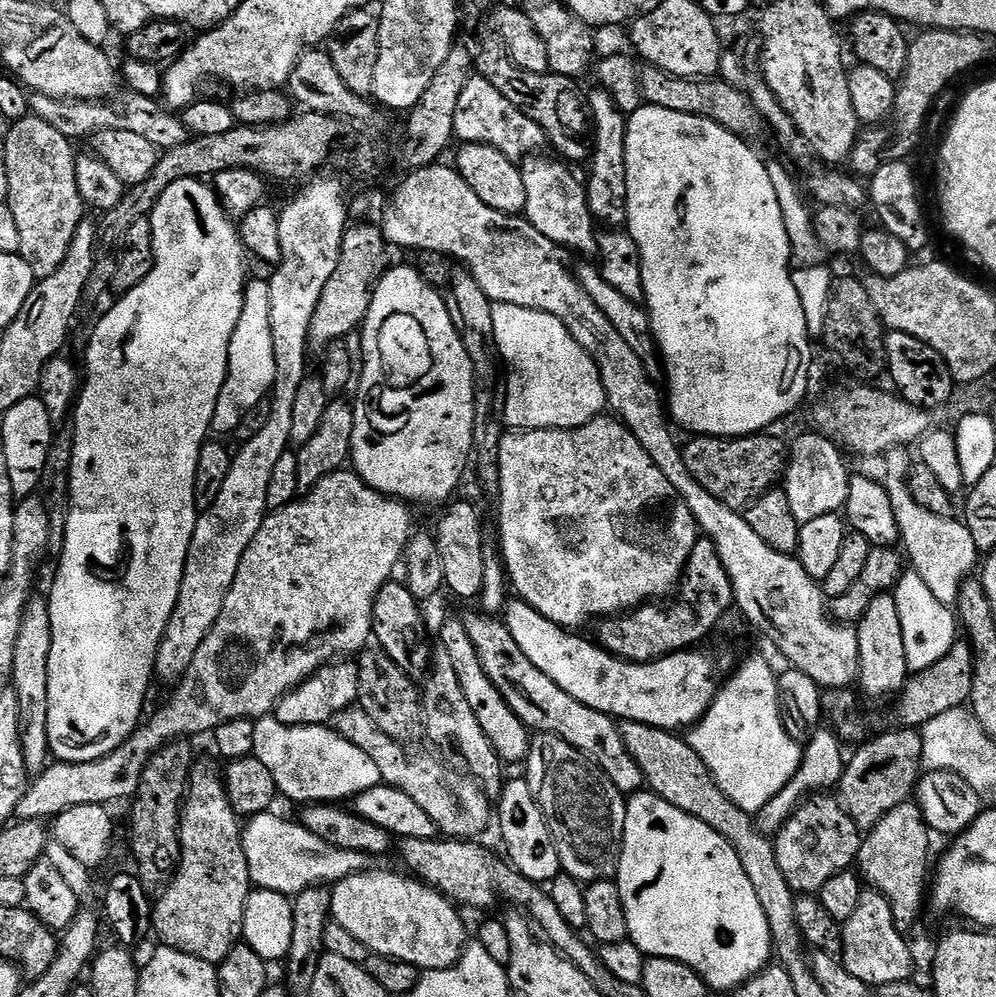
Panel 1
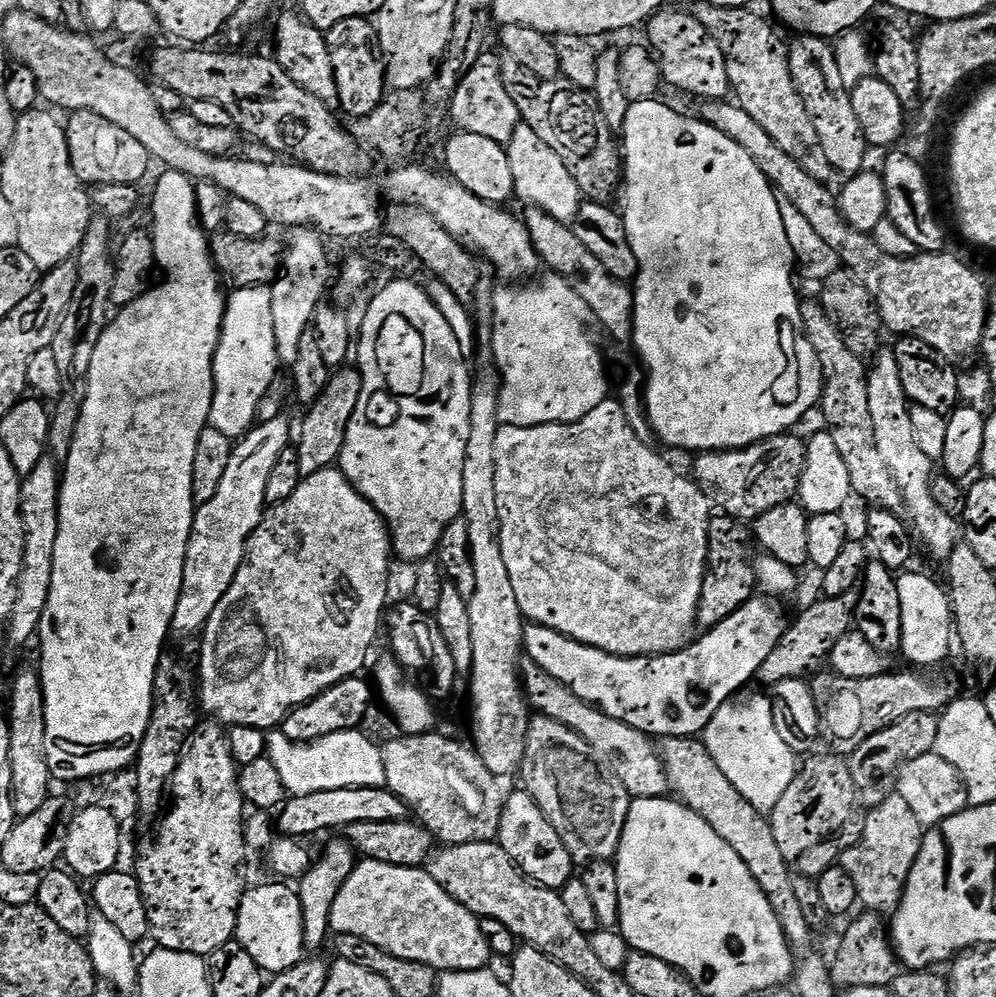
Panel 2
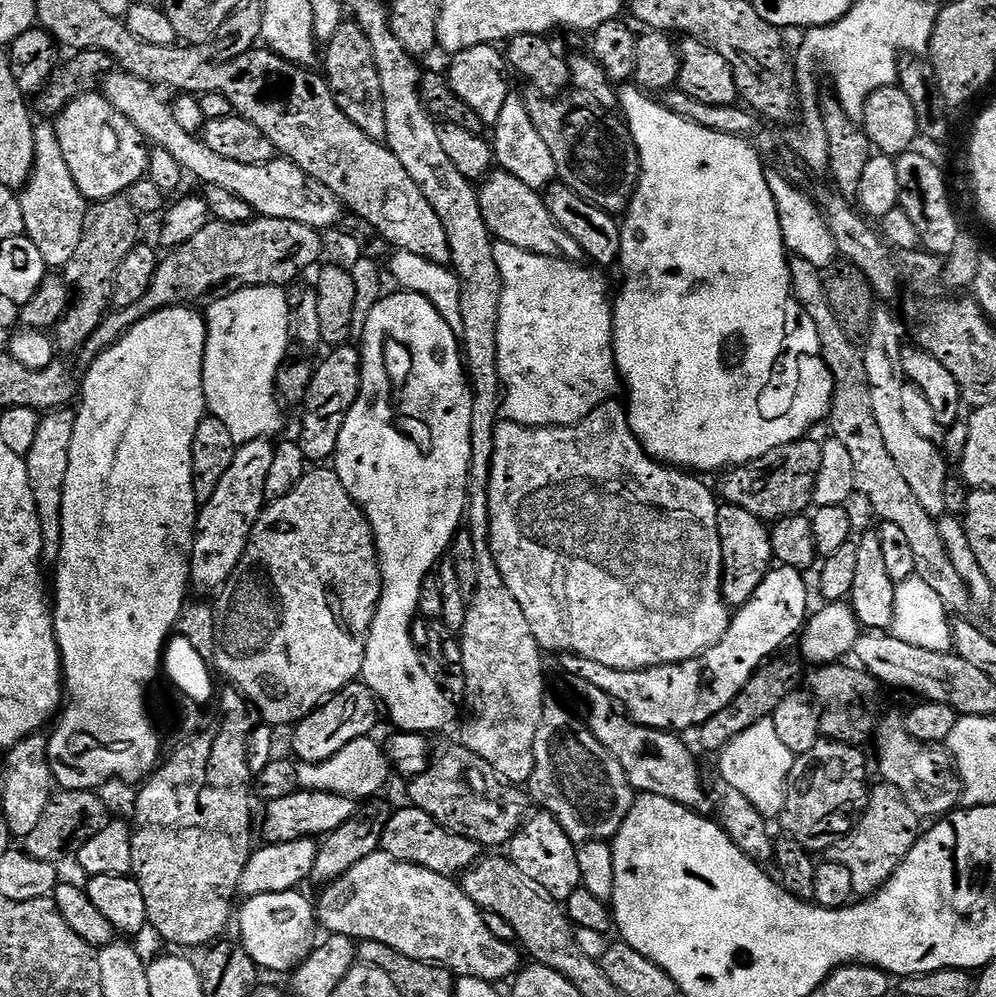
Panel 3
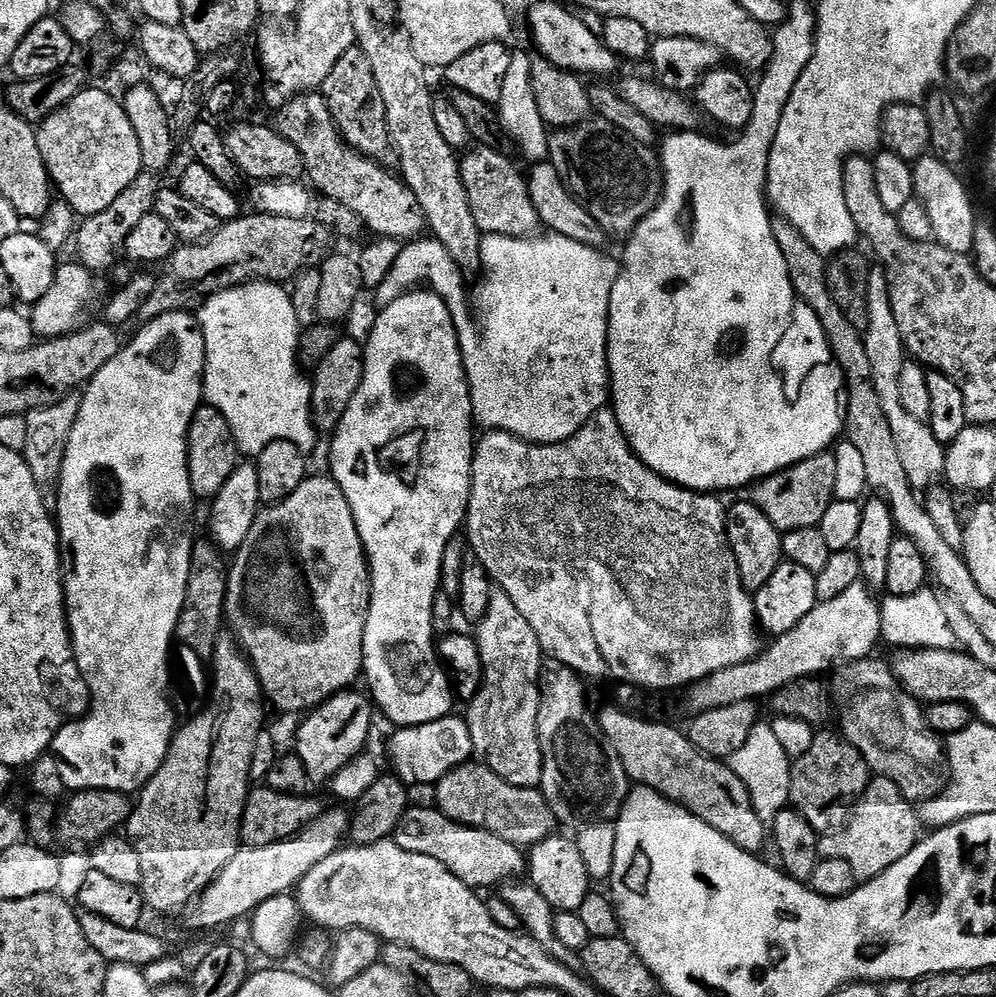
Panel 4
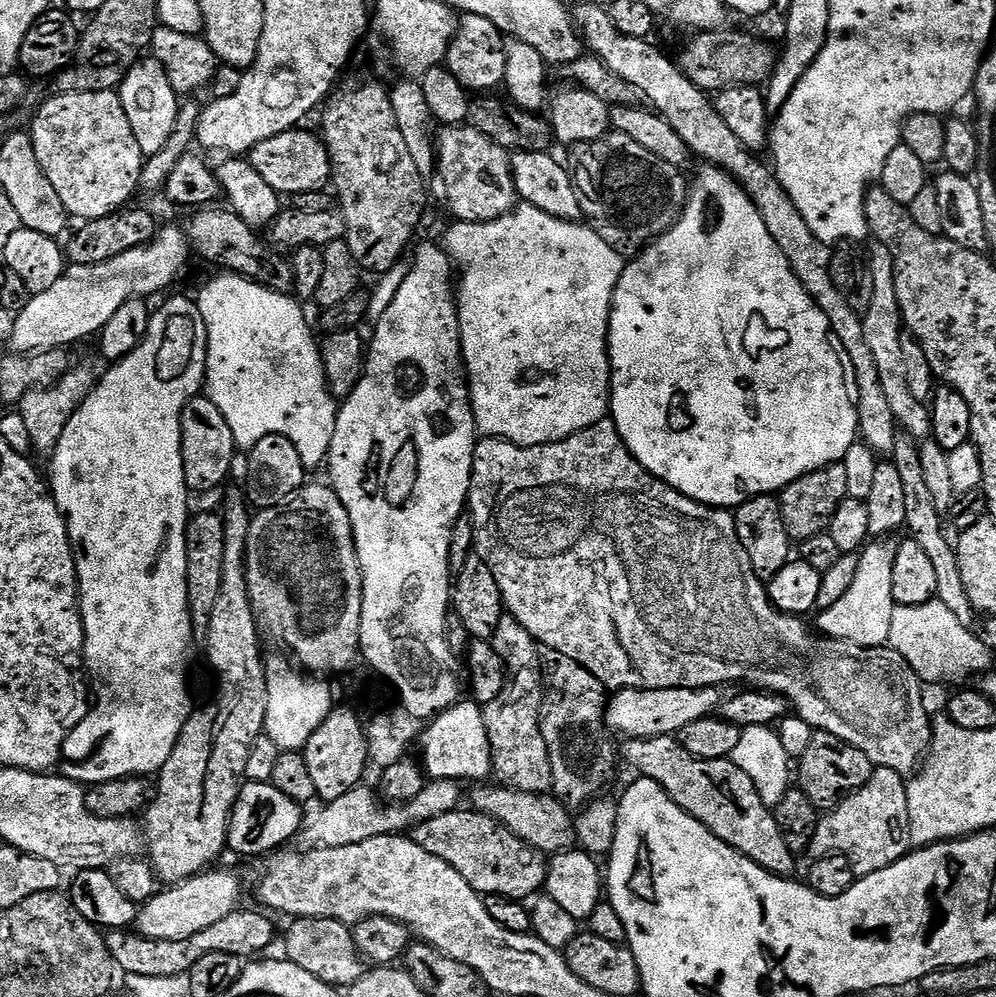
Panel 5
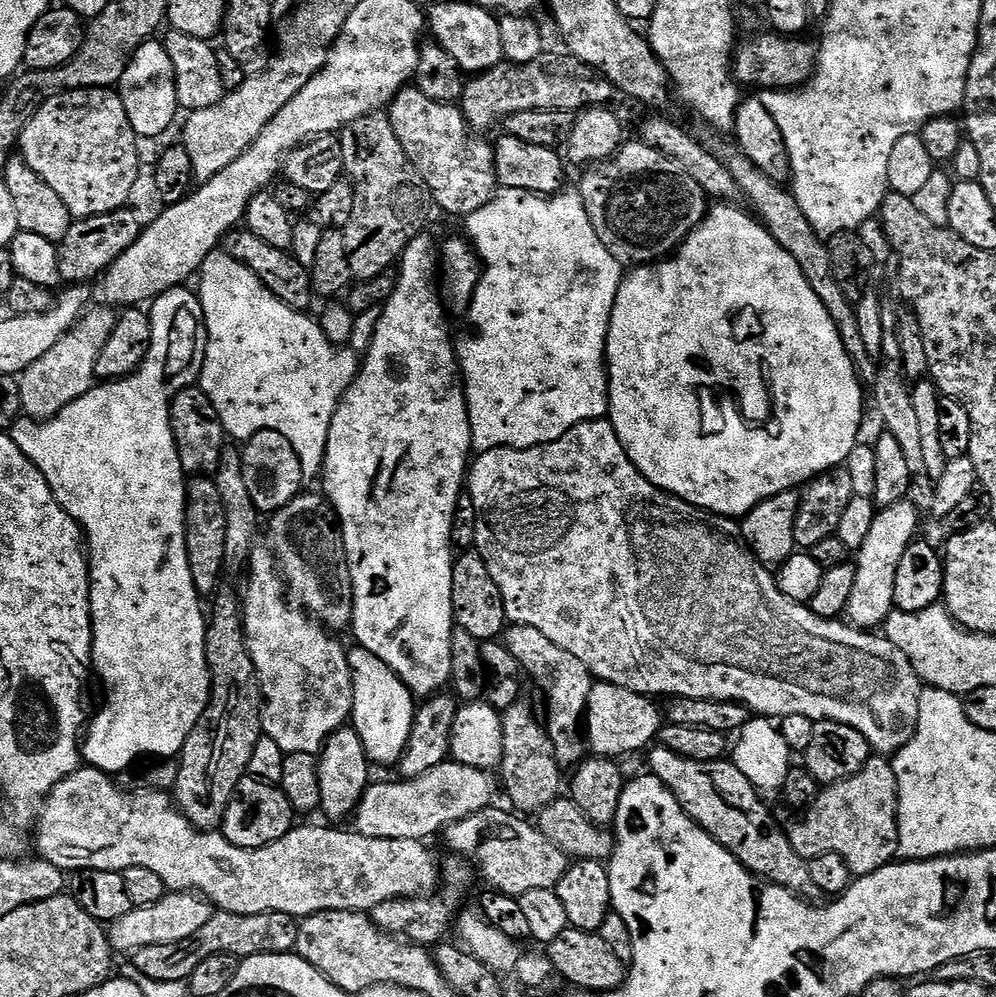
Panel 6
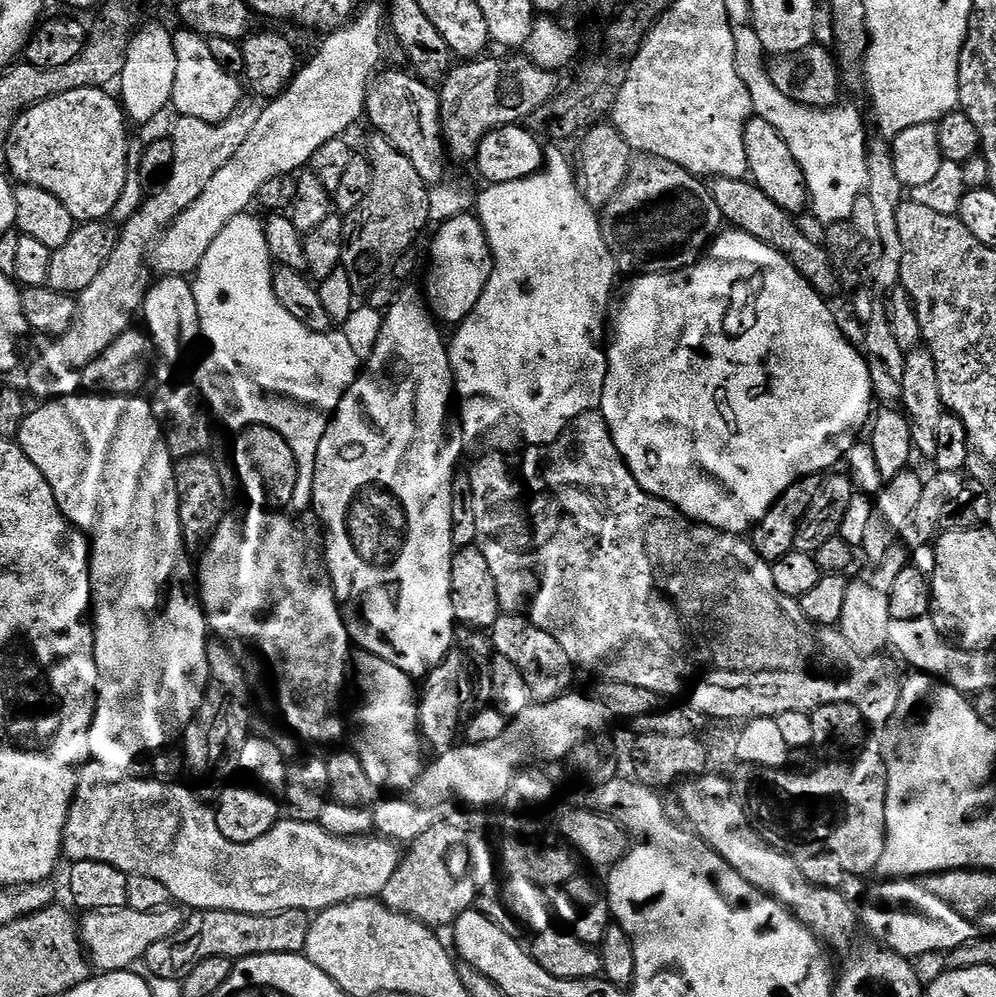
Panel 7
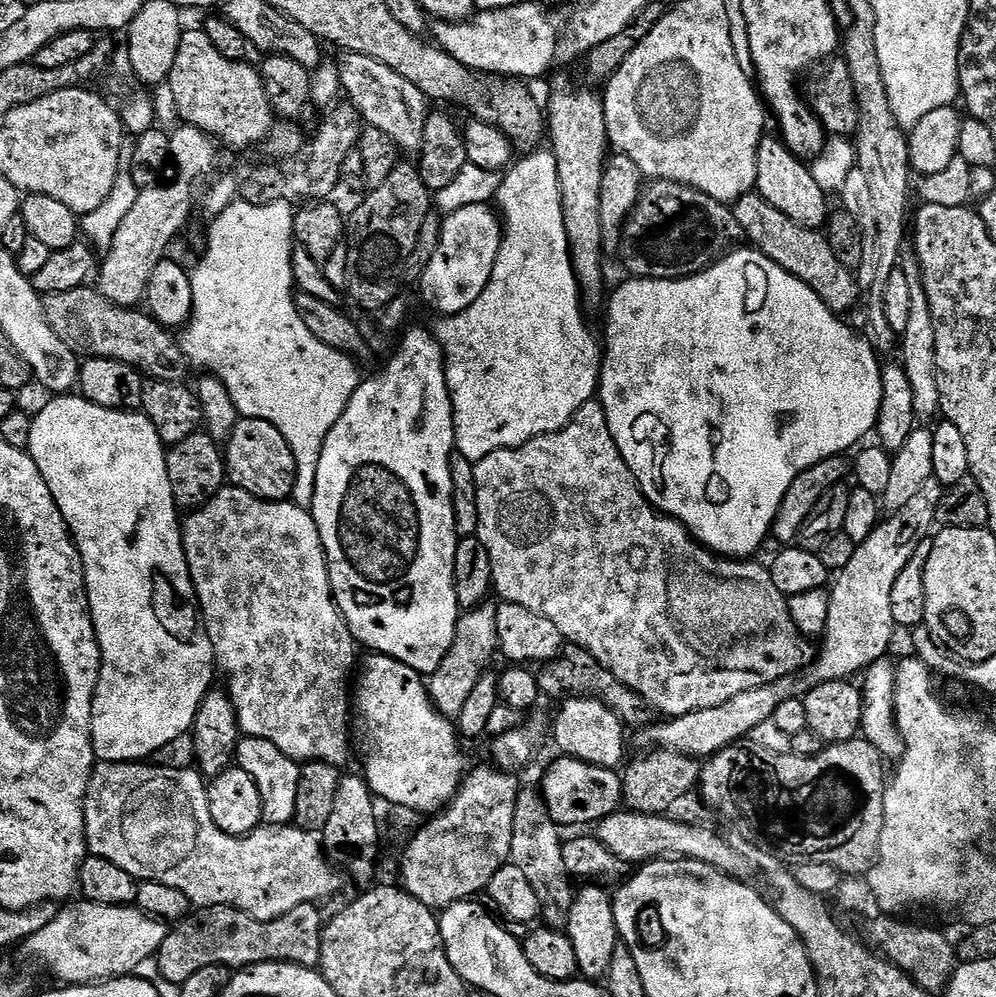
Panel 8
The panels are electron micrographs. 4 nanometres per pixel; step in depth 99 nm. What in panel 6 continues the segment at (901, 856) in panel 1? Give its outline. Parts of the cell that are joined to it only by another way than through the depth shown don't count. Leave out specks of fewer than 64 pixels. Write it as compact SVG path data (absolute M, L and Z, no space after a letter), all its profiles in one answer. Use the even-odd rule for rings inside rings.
M873 755L866 762L866 766L858 774L846 778L837 784L821 787L816 793L815 800L808 805L804 816L793 828L787 829L788 840L794 846L798 855L811 858L818 854L842 854L848 863L853 877L869 876L884 864L893 863L896 856L896 843L898 842L898 826L896 825L896 795L898 786L894 778L891 763L883 755Z

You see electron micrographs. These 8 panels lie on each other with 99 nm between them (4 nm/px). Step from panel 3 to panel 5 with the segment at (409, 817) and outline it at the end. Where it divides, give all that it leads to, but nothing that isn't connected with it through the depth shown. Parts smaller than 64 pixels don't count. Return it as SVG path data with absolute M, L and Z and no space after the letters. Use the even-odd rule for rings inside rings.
M464 811L438 814L438 818L416 824L410 829L410 838L422 846L426 854L434 854L442 858L442 862L454 866L454 870L458 870L458 874L462 874L462 878L466 878L468 885L481 897L505 896L524 902L537 895L545 887L548 878L545 853L522 842L518 834L485 812Z

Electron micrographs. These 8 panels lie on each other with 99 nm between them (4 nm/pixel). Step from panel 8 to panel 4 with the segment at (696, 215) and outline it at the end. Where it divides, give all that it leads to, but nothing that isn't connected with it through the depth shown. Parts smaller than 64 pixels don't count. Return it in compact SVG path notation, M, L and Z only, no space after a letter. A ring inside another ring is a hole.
M599 118L556 130L548 138L548 160L579 200L580 205L609 236L627 238L656 208L664 190L659 155L649 145L630 138L618 126Z

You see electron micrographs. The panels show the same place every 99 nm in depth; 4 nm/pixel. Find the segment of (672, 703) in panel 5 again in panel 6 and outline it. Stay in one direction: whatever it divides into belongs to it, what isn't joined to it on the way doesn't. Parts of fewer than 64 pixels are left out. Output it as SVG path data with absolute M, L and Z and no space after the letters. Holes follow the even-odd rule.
M593 683L586 713L587 747L591 751L593 748L596 751L593 753L600 758L621 758L620 756L628 756L631 752L643 753L659 737L660 730L666 723L661 705L659 708L656 704L659 703L653 697L626 690L617 684Z

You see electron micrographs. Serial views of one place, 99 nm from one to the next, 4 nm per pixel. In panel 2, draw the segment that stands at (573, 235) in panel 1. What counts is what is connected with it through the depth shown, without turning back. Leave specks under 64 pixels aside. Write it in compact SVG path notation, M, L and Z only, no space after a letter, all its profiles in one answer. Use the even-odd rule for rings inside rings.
M521 122L514 130L510 142L506 145L506 151L510 158L510 170L514 174L514 196L518 201L521 200L528 208L537 208L550 218L558 222L571 225L579 217L582 197L578 182L574 182L574 177L570 170L562 163L562 158L530 130L530 126Z

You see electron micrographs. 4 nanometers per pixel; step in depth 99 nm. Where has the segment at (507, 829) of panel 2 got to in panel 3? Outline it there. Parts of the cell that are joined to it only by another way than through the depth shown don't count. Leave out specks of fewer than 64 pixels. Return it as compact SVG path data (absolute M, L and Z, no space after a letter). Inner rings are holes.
M540 810L537 813L537 816L529 815L520 831L512 837L506 848L507 855L514 866L518 866L518 870L522 870L522 874L526 874L530 882L538 882L538 886L542 886L542 890L546 890L550 898L557 902L567 902L570 894L580 888L577 845L573 844L560 823L549 812Z

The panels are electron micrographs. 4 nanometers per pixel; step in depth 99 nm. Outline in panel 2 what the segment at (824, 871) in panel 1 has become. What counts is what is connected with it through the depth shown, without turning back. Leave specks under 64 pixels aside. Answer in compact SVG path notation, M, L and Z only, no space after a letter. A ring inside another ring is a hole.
M812 754L805 759L796 769L794 782L786 786L786 794L778 798L778 806L770 813L774 839L782 849L782 858L786 858L788 867L793 873L801 876L817 877L833 867L850 846L860 841L864 832L864 816L861 811L860 795L856 792L854 778L848 769L848 761L840 754L827 754L816 756Z

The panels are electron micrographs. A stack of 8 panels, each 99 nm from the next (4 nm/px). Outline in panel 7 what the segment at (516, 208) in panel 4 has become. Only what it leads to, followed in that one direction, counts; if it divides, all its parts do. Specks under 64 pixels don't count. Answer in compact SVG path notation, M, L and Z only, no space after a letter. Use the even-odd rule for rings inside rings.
M388 72L385 76L375 77L368 90L366 120L376 127L373 129L379 135L385 136L396 149L406 154L406 158L410 158L414 170L422 174L427 184L439 185L445 179L446 156L444 138L440 134L440 93L433 85L405 72Z

